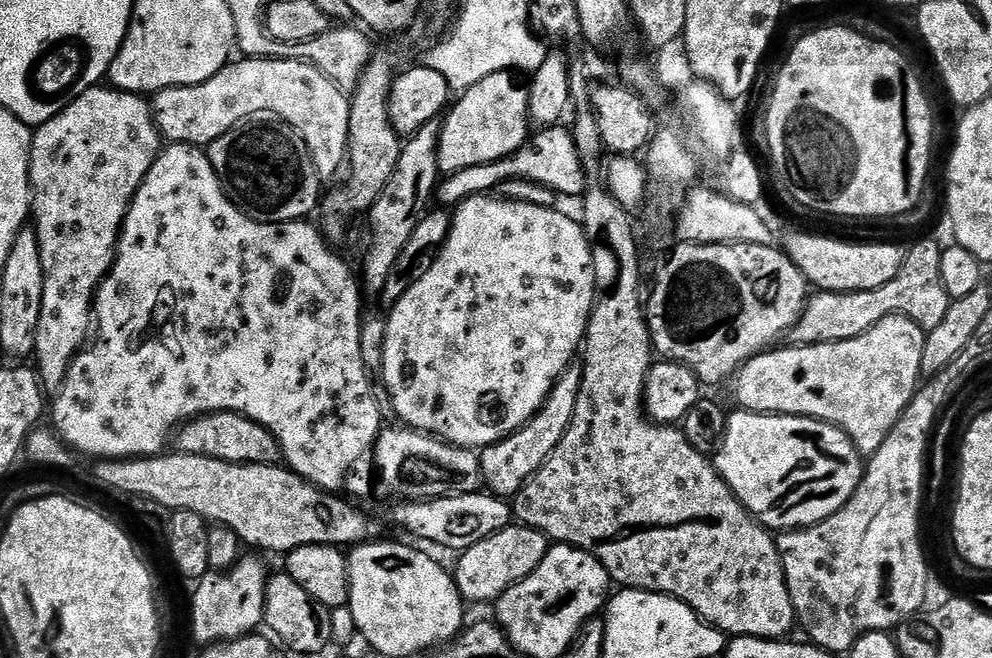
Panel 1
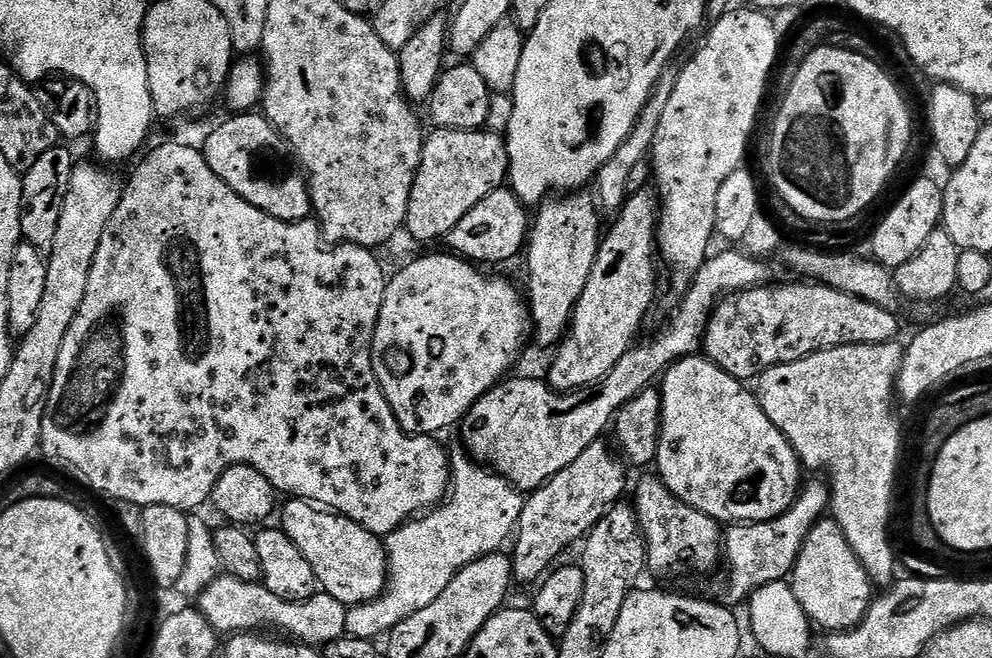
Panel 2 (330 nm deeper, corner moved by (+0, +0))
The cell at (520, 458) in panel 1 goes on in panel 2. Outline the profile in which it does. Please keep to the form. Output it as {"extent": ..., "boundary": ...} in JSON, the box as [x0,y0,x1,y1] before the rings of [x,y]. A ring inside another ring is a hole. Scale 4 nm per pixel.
{"extent":[546,187,658,392],"boundary":[[[646,187],[639,192],[629,195],[624,205],[620,208],[616,220],[612,224],[612,229],[603,233],[600,241],[600,249],[596,255],[594,262],[594,270],[590,270],[590,282],[586,282],[586,290],[582,290],[582,298],[578,298],[578,306],[574,306],[574,314],[572,315],[572,324],[564,333],[564,339],[560,341],[555,349],[556,357],[552,360],[552,365],[548,368],[548,376],[546,382],[555,392],[575,392],[577,388],[588,388],[592,384],[598,383],[602,378],[606,378],[606,374],[610,374],[610,370],[614,370],[618,366],[620,359],[633,347],[636,335],[640,332],[640,327],[644,324],[644,319],[648,316],[648,311],[652,308],[652,303],[656,300],[656,264],[658,265],[658,196],[651,187]]]}

